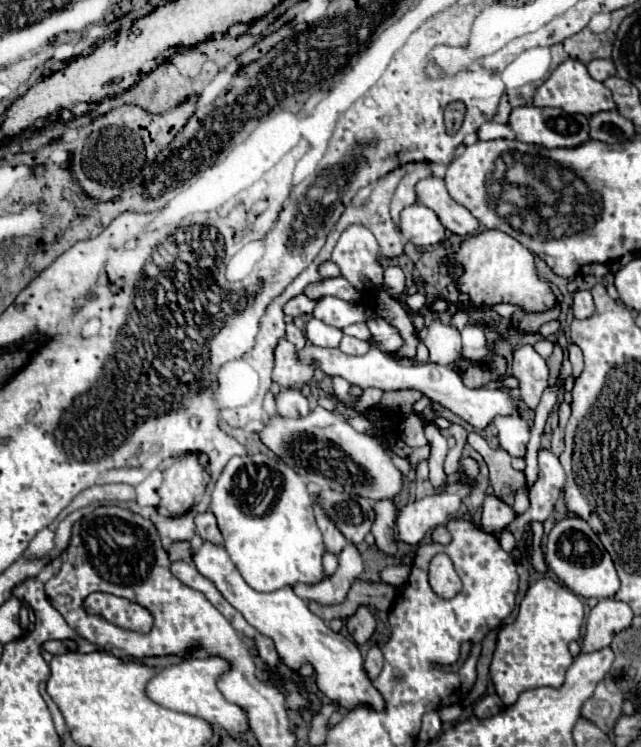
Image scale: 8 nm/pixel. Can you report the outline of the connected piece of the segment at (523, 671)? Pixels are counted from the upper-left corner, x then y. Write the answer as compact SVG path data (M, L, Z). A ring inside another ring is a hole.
M544 576L530 584L528 594L520 602L518 618L512 624L504 624L496 634L496 650L490 664L490 678L494 682L500 700L510 706L526 690L552 686L560 688L564 684L564 674L574 662L568 652L568 644L580 638L580 628L584 622L582 600L566 586Z

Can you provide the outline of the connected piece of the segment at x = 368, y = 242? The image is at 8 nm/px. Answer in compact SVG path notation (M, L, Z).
M352 224L342 232L332 252L332 262L340 266L342 276L354 286L364 288L362 278L370 278L376 288L382 286L384 270L378 262L378 242L362 224Z

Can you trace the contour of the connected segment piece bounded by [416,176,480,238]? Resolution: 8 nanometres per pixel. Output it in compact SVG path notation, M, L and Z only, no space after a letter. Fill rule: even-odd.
M426 178L420 180L416 184L416 194L418 194L418 202L422 202L424 206L428 206L430 210L434 210L440 218L440 222L458 236L468 236L474 234L480 224L478 220L470 214L468 208L464 208L462 204L458 204L446 190L444 178Z

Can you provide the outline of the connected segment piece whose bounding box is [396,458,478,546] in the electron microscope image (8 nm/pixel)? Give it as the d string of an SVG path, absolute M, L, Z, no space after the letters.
M462 458L462 472L466 472L468 482L460 480L460 482L456 482L456 484L446 484L446 488L440 490L440 492L436 492L434 496L426 496L426 498L422 498L422 500L408 502L406 506L400 508L398 518L396 518L398 540L400 540L400 542L410 544L410 546L418 546L418 544L424 542L424 538L428 536L428 532L432 532L436 526L446 524L446 522L456 514L456 510L460 508L462 498L468 496L470 484L474 482L474 478L476 478L476 474L478 474L478 464L476 464L472 458Z

